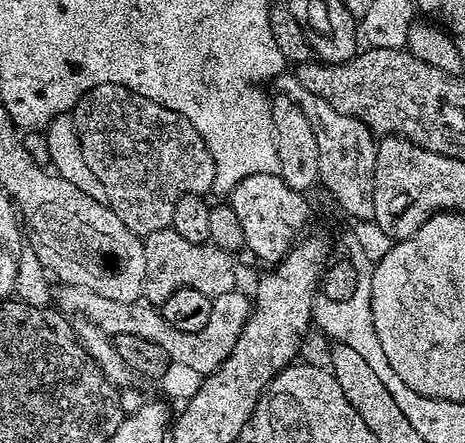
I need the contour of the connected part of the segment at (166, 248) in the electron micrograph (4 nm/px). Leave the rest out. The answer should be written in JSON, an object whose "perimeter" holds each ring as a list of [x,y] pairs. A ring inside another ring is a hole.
{"perimeter":[[[171,228],[150,232],[143,235],[146,252],[146,276],[143,297],[151,305],[159,308],[170,292],[178,292],[178,288],[198,288],[198,292],[206,292],[212,299],[222,296],[222,292],[237,289],[236,266],[232,263],[233,255],[229,251],[211,245],[208,242],[191,242],[178,236]]]}

